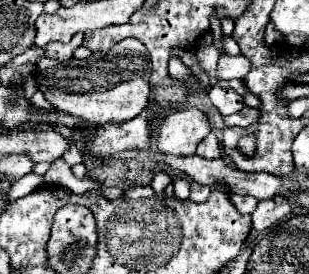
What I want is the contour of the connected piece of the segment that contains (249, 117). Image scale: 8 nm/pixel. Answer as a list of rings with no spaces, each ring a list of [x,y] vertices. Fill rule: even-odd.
[[[243,107],[241,111],[229,115],[229,117],[223,117],[223,123],[225,125],[237,125],[237,127],[243,127],[247,129],[255,119],[257,119],[259,111],[257,109],[251,109],[251,107]]]

